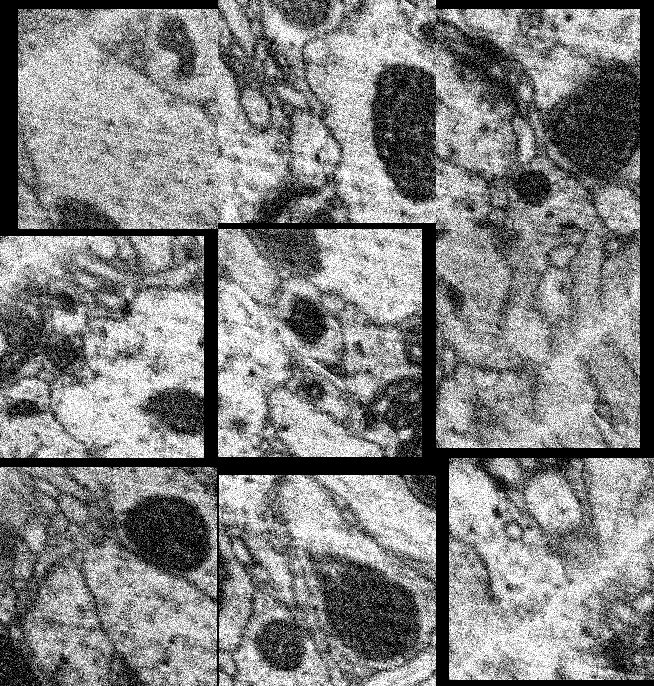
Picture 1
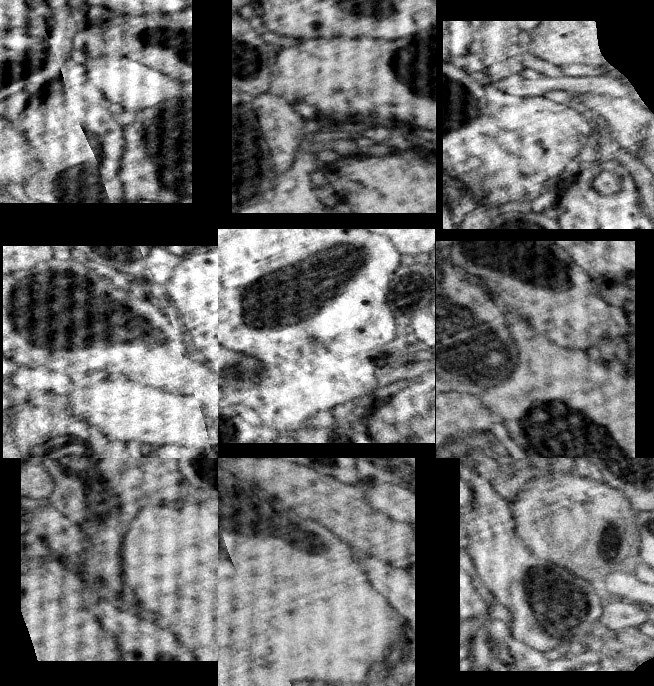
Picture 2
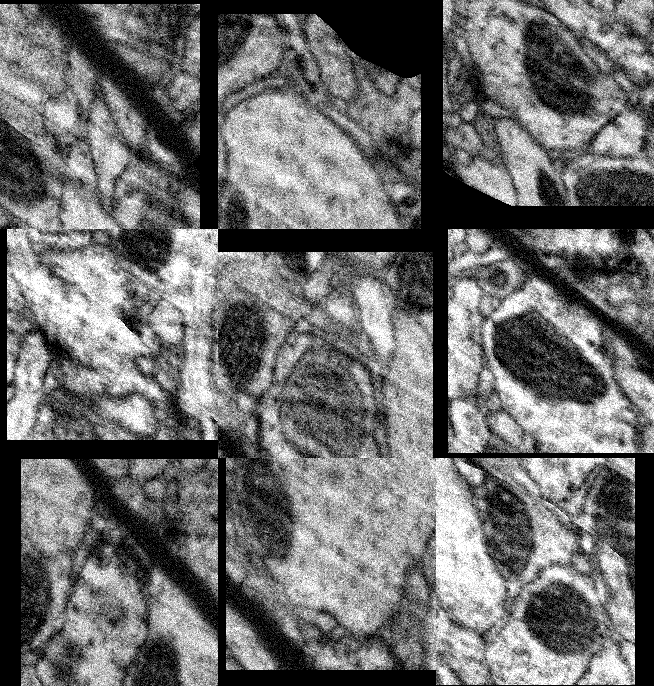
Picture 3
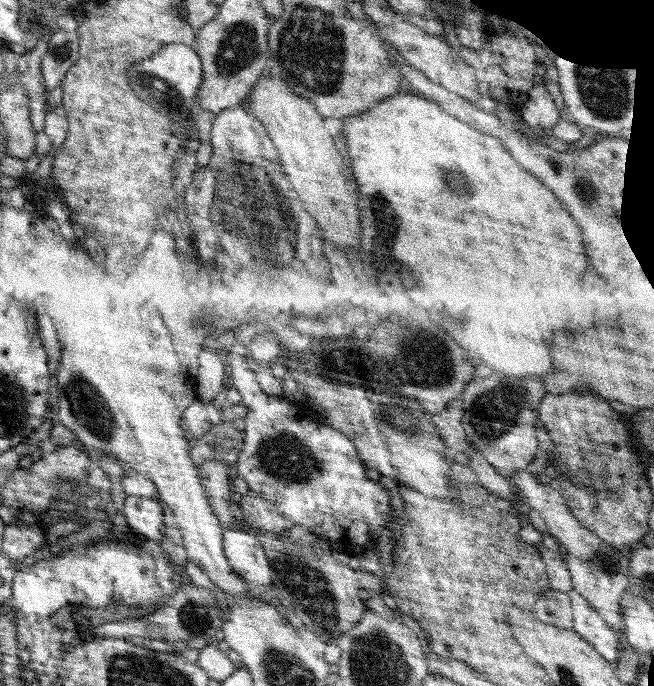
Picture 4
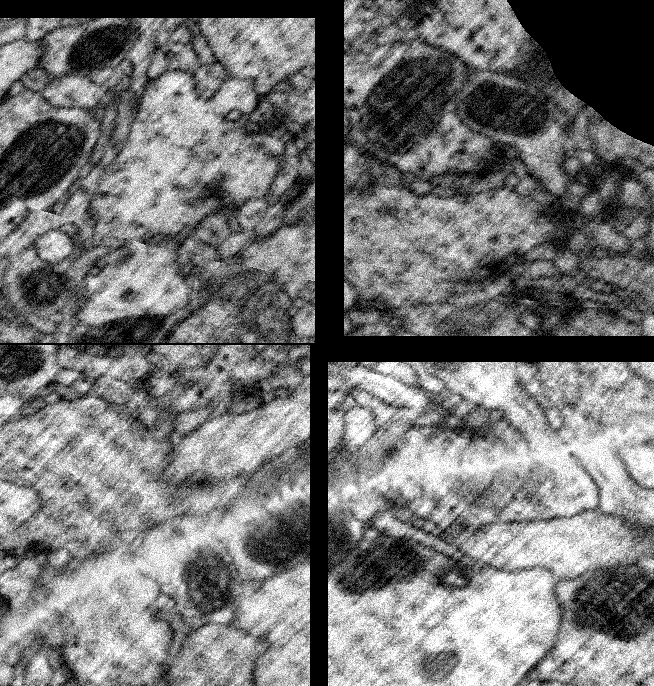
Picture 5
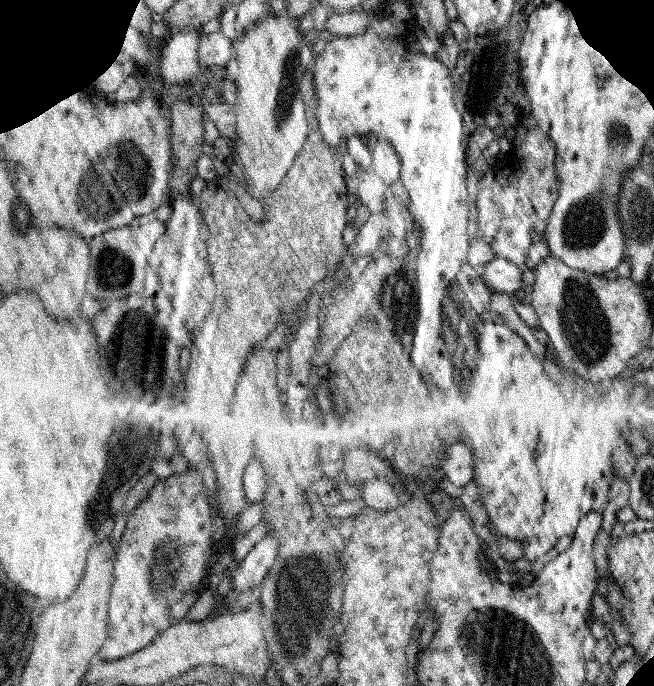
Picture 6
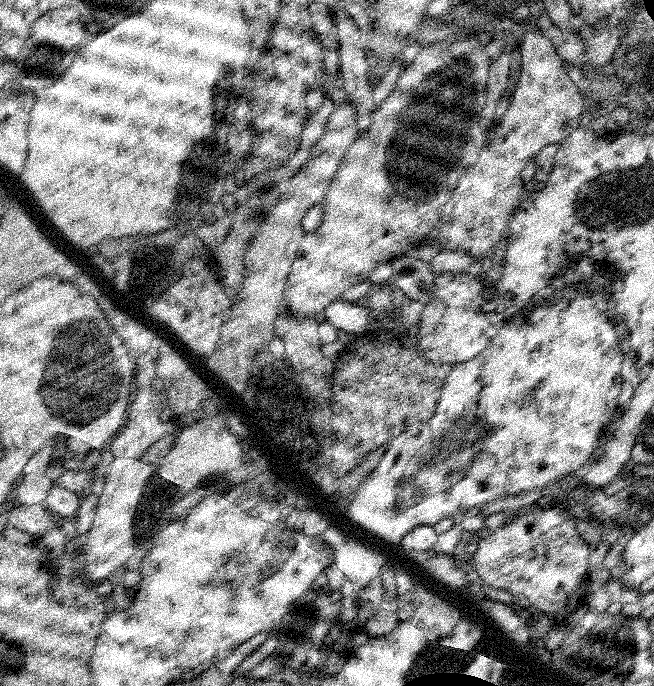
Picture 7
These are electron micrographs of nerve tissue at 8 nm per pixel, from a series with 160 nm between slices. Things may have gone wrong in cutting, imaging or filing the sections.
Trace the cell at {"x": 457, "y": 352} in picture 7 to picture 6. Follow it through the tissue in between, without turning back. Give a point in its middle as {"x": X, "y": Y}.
{"x": 457, "y": 466}

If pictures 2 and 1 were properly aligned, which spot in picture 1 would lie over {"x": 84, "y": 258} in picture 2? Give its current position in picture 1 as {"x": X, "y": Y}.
{"x": 315, "y": 634}

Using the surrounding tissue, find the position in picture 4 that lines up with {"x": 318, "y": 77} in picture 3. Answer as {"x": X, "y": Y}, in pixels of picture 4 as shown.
{"x": 423, "y": 78}

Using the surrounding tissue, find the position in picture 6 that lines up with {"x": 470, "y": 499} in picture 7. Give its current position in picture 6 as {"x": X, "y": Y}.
{"x": 510, "y": 332}

